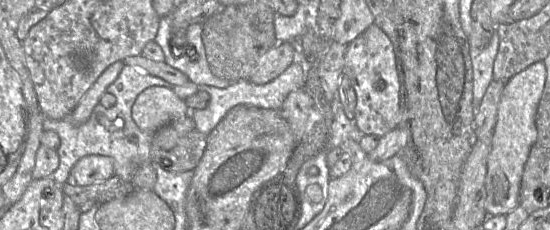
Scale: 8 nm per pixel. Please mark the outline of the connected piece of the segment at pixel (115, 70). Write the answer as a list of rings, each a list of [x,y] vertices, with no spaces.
[[[117,61],[99,76],[70,114],[73,124],[80,125],[89,119],[94,107],[100,102],[101,96],[106,92],[107,87],[117,79],[124,66],[123,61]]]

